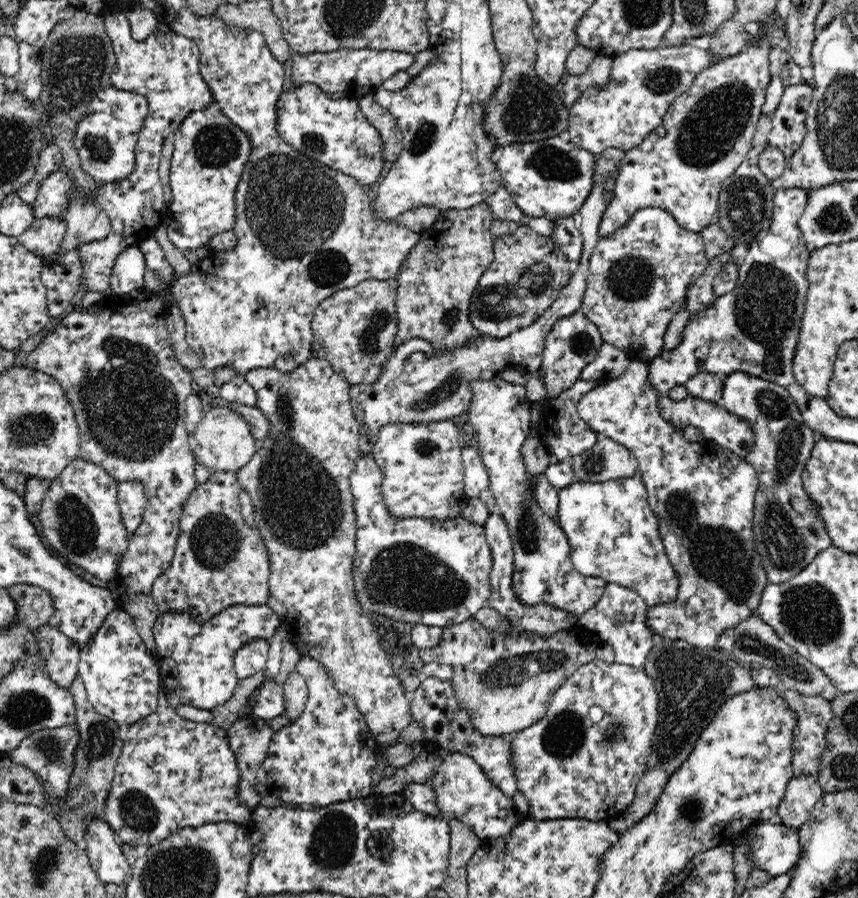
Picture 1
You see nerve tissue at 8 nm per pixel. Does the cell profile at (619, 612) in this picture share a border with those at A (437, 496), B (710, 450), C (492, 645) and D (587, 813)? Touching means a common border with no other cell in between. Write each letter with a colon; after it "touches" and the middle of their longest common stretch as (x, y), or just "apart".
A: apart
B: touches (645, 619)
C: touches (589, 633)
D: touches (628, 665)

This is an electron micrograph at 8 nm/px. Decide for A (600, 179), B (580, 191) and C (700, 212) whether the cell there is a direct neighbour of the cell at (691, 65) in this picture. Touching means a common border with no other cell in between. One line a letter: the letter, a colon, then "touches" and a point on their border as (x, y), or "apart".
A: touches (611, 147)
B: touches (581, 147)
C: touches (670, 103)

